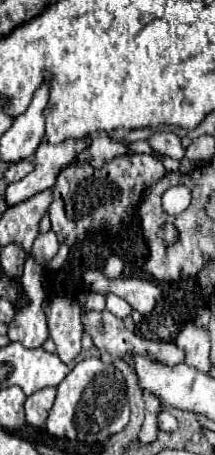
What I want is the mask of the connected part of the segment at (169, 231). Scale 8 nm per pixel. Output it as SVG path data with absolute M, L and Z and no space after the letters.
M165 223L165 225L159 227L159 237L163 239L163 243L165 243L167 247L169 247L171 243L175 243L177 235L179 235L179 233L177 233L177 229L175 229L173 225L167 225L167 223Z

